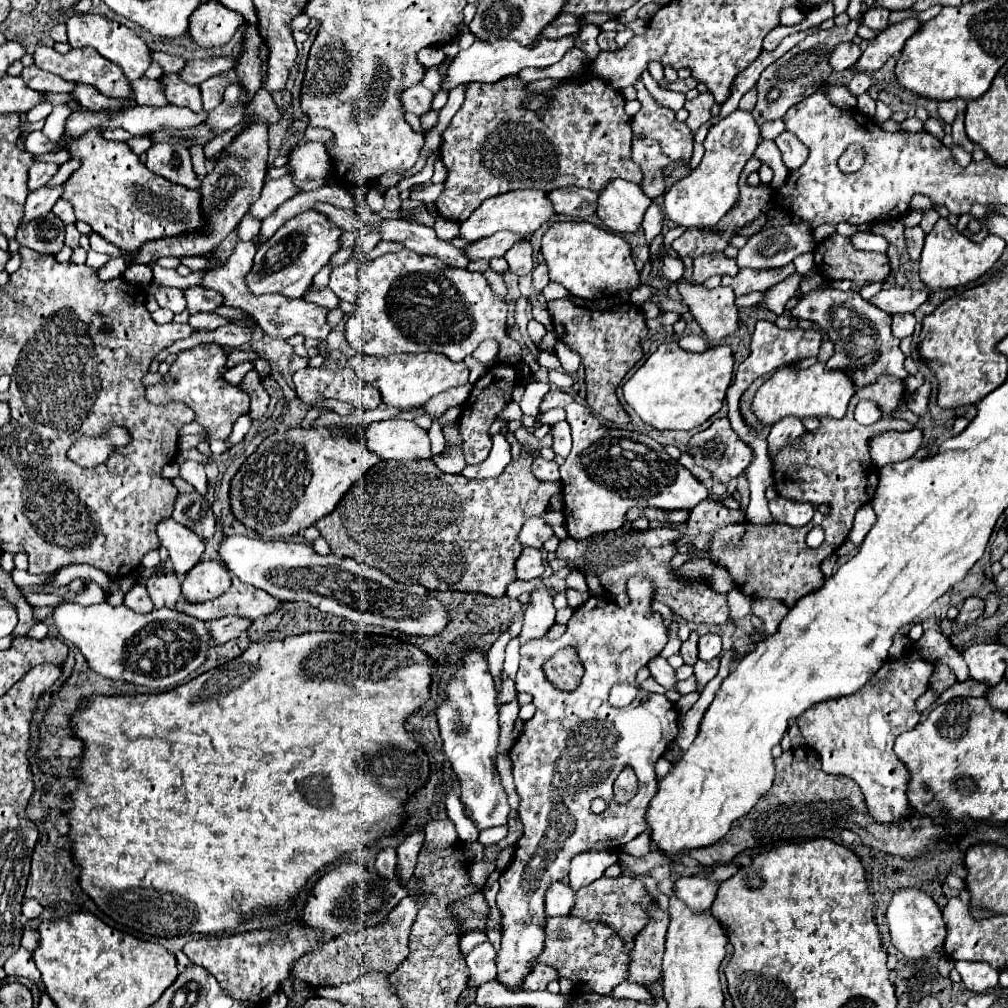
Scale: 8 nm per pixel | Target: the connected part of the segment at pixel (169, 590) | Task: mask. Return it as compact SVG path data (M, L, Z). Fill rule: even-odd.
M157 571L147 579L147 591L155 605L155 609L175 609L179 597L181 597L181 581L173 571Z

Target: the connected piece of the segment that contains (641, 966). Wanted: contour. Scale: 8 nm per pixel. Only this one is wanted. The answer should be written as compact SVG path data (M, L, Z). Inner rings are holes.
M651 909L649 925L637 935L633 943L629 977L627 981L647 987L661 979L661 959L665 951L665 933L667 933L669 917L661 909Z

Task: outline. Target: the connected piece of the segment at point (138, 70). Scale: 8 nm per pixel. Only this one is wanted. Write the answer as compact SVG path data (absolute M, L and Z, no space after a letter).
M73 13L65 19L65 25L67 25L67 35L69 35L71 47L85 47L85 45L93 47L99 55L103 55L111 63L119 65L129 81L139 79L145 73L145 69L151 65L149 47L145 45L145 41L141 37L137 37L131 29L127 29L125 25L121 25L113 19L107 19L103 15L93 15L93 13Z

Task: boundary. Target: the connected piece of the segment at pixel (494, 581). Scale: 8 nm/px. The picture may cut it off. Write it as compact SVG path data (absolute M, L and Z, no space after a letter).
M525 451L521 453L519 461L511 461L505 471L495 477L495 479L483 479L483 481L471 481L463 475L447 475L443 471L439 471L435 467L433 461L429 459L415 459L415 461L379 461L375 467L371 467L345 495L343 499L339 501L339 505L333 509L333 513L329 513L327 517L319 519L315 523L315 527L319 529L321 537L331 545L331 551L337 555L337 557L351 557L351 559L357 559L361 563L367 563L371 567L377 567L381 569L383 573L391 575L391 579L395 579L397 583L405 583L405 585L411 585L411 583L417 583L417 585L423 585L427 587L429 591L477 591L477 593L483 593L483 595L489 595L489 597L501 597L505 595L505 589L511 581L515 581L515 561L517 557L521 555L521 549L523 545L517 541L517 533L519 529L523 527L523 523L531 517L541 517L551 501L553 495L557 495L561 491L561 483L559 481L539 481L533 471L531 471L531 465L533 465L533 459L531 455L527 455Z

